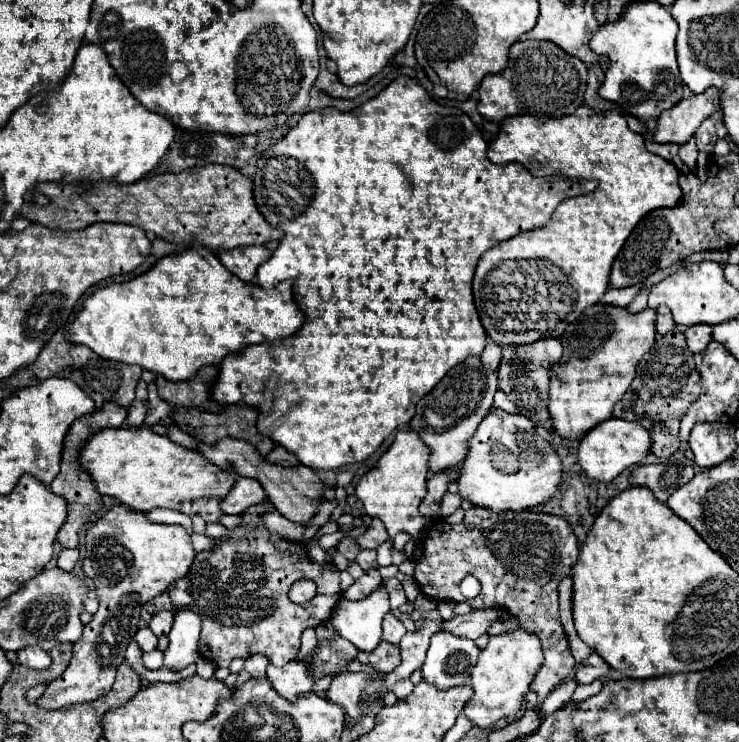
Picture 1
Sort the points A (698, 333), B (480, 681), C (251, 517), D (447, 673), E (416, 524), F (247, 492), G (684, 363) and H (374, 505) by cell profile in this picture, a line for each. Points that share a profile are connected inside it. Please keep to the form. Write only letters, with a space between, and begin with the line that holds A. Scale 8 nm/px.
A
B
C
D
E H
F
G

